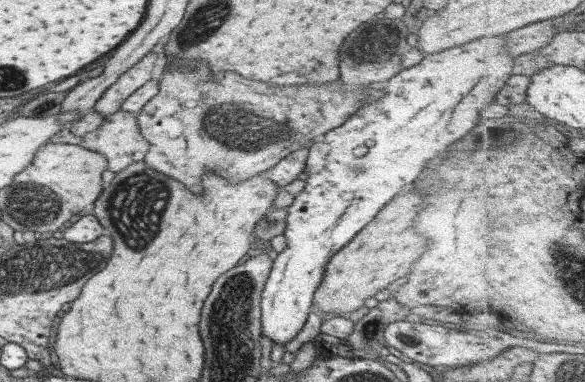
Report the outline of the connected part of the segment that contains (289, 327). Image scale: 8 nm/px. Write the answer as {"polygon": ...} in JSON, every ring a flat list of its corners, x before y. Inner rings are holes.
{"polygon":[[495,36,492,38,477,38,467,43,453,46,452,48,440,51,434,54,426,54,423,59,416,65,409,66,407,69,402,68,401,71,395,73,393,77,386,79,383,82,383,89,375,95,374,101,363,108,359,108,356,113,353,113,343,124,338,127,327,131,323,137,312,141,307,151,305,167,307,168,307,178,304,180,303,189,295,194,291,204,288,206,286,219,283,221,282,227,284,229,282,237,287,242,287,247,277,253,277,256,271,261,271,269,269,269,269,275,264,283,263,289,260,293,260,331,262,332,271,343,277,343,279,347,285,345,288,341,291,341,299,333,299,329,303,327,307,314,309,312,309,306,313,301,313,294,321,278,323,278,323,272,325,271,325,264,329,261,329,258,339,251,341,247,347,244,349,239,353,239,353,235,365,225,369,223,375,213,407,183,411,183,415,179,415,175,421,171,421,165,427,163,429,159,437,157,437,153,445,151,447,145,451,145,453,141,457,141,461,135,465,135,475,123,477,123,477,111,479,107,487,105,491,111,491,117,497,118,497,100,498,94,501,89,505,88,509,78,513,75,513,68,515,68,515,56,511,54,511,51,507,48,507,37,506,36]]}

